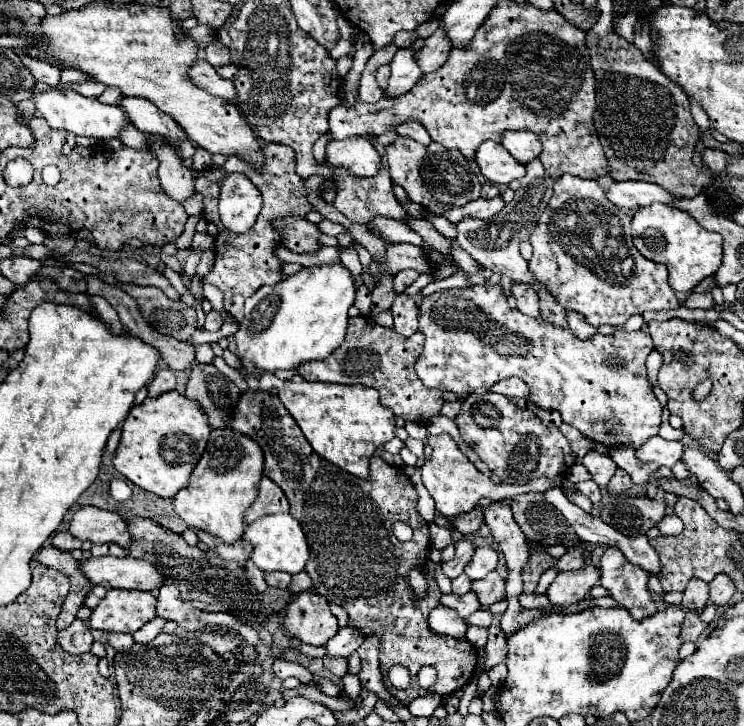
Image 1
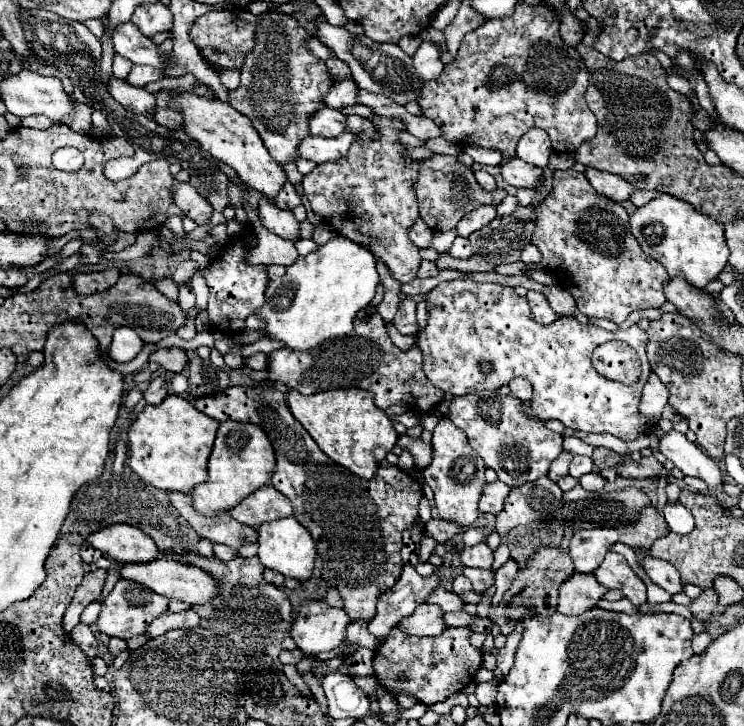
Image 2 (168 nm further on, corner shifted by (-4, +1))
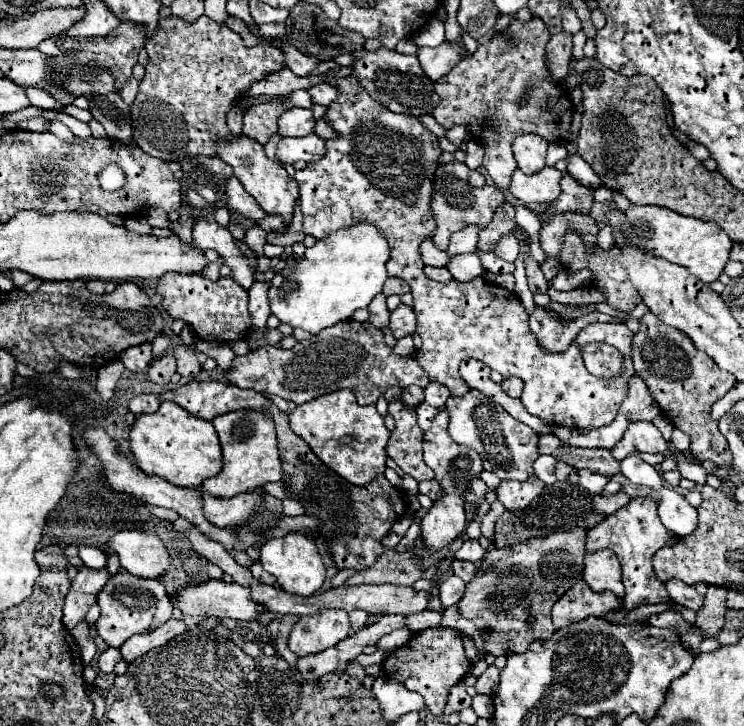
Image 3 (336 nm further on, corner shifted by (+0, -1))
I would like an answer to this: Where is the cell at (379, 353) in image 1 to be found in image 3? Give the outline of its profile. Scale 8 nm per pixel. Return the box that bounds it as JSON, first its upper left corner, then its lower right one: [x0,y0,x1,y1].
[224,321,430,405]

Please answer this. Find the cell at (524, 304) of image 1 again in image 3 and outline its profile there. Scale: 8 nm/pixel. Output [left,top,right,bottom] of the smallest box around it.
[530,307,616,353]

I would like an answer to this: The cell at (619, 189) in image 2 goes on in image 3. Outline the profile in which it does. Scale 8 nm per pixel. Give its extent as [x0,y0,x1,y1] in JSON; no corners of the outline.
[566,155,602,187]

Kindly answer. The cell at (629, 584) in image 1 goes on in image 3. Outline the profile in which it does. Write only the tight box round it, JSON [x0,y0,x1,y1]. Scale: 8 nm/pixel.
[582,549,624,597]

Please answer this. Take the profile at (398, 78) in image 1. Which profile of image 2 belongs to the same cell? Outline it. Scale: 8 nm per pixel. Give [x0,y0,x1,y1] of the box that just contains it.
[412,43,444,81]

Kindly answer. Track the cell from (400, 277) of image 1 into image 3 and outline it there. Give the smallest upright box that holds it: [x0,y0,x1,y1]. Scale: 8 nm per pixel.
[424,267,450,283]

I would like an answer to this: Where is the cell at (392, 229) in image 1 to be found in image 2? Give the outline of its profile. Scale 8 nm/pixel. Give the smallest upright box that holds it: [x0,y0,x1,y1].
[432,233,452,253]

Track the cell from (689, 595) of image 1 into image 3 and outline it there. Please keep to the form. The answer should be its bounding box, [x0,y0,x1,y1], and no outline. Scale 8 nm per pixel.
[694,585,728,637]

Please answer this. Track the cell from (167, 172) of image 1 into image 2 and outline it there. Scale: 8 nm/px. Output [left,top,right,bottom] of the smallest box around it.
[172,179,214,225]

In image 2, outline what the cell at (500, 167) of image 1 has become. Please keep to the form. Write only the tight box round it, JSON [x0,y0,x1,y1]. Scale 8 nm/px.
[498,157,544,189]

